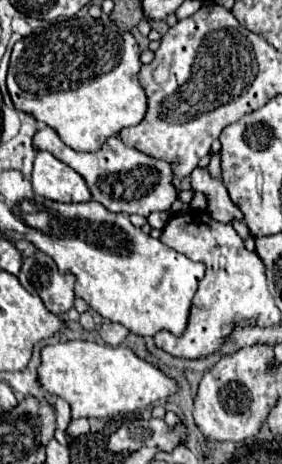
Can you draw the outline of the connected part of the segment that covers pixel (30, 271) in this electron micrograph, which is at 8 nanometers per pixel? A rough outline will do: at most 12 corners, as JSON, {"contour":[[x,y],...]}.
{"contour":[[37,251],[17,277],[51,313],[73,307],[75,275]]}

